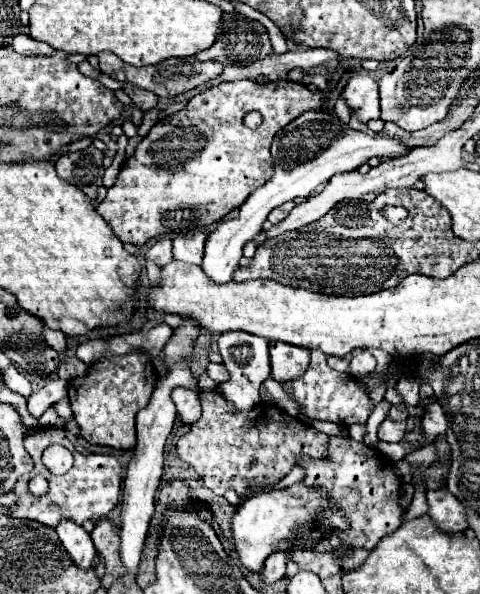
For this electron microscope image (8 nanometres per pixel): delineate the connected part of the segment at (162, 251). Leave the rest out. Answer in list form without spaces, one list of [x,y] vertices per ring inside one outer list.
[[[160,238],[156,240],[148,250],[146,258],[152,260],[156,266],[166,266],[172,262],[172,240],[170,238]]]

